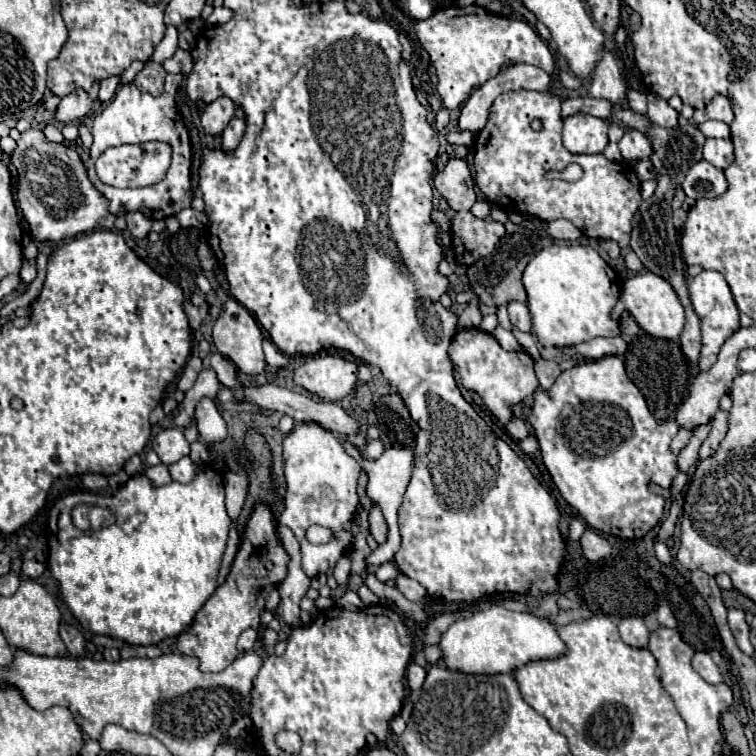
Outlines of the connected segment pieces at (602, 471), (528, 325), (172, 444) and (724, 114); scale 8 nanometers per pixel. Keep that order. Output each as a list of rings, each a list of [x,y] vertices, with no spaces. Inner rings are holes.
[[[610,355],[598,361],[584,361],[560,373],[552,389],[536,391],[528,421],[536,431],[544,465],[552,475],[556,489],[590,527],[622,539],[642,539],[662,519],[666,497],[652,493],[650,483],[668,491],[672,479],[678,475],[676,455],[670,451],[670,441],[672,435],[678,433],[678,425],[676,421],[658,423],[652,417],[640,389],[628,379],[620,357]]]
[[[510,301],[508,303],[508,313],[510,313],[510,321],[512,325],[516,325],[520,331],[530,333],[532,331],[532,321],[530,321],[530,311],[526,307],[526,303],[520,301]]]
[[[168,427],[164,431],[160,431],[154,441],[152,441],[152,449],[156,451],[156,455],[162,459],[162,463],[172,465],[178,459],[182,459],[184,455],[190,453],[190,443],[184,439],[182,429],[178,427]]]
[[[722,95],[714,97],[702,115],[696,115],[696,123],[702,123],[706,119],[716,119],[716,121],[724,121],[724,123],[730,123],[734,119],[734,113],[732,113],[732,107],[730,107],[730,101]]]

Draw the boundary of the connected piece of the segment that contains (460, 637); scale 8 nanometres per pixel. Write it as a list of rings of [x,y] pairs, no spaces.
[[[496,605],[452,623],[440,639],[440,649],[444,653],[444,663],[448,669],[482,675],[512,673],[528,661],[560,657],[560,653],[564,653],[564,649],[568,647],[564,645],[564,641],[560,641],[556,629],[558,625],[548,619],[530,613],[508,611]]]

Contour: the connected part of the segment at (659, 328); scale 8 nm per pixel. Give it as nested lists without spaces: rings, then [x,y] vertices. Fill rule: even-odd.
[[[640,273],[626,279],[622,295],[620,295],[620,303],[626,311],[630,311],[636,323],[654,337],[678,339],[684,329],[684,321],[686,321],[684,307],[680,305],[680,299],[676,297],[676,291],[672,289],[672,285],[668,285],[668,281],[664,281],[660,275]]]

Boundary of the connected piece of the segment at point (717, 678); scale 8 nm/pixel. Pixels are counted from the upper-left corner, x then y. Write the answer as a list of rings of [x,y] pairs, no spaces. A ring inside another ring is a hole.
[[[704,651],[696,653],[694,659],[692,659],[692,667],[694,667],[694,671],[696,671],[706,683],[710,683],[710,685],[722,683],[722,675],[720,675],[716,663],[712,661],[712,657],[710,657],[708,653],[704,653]]]

